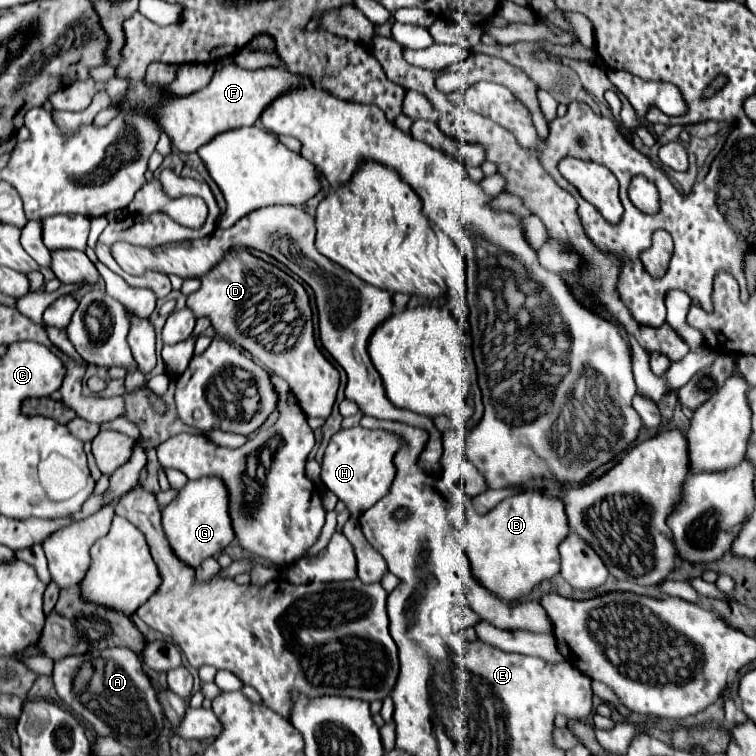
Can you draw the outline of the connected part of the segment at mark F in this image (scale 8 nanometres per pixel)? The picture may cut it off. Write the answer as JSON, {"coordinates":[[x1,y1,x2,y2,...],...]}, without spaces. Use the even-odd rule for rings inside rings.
{"coordinates":[[236,64,218,68,210,80,210,84,190,96,172,100,170,96,164,96,160,86,146,86,144,82,138,84,138,88,130,88,124,100,124,110,128,108,140,108,154,112,160,128,170,136,172,144,180,152,196,152,200,146,208,144,216,134,228,132,242,126,252,126,264,108,272,104,278,96,304,88,314,86,310,76,292,74,286,68,260,68,260,70,244,70]]}

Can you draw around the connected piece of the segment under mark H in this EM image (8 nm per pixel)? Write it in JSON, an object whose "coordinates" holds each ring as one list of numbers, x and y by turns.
{"coordinates":[[354,426,348,430,340,430,332,436,322,462,322,482,324,486,338,496,346,504,352,516,364,514,376,500,388,494,396,475,396,467,392,458,400,448,400,438,386,430,368,430,362,426]]}

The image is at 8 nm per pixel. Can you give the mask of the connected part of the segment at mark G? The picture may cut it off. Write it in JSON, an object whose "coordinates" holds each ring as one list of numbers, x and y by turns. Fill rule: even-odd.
{"coordinates":[[204,476,200,480,188,480,176,498,162,510,164,532,170,540,172,550,182,562,198,568,202,560,214,556,216,552,222,552,234,540,228,504,228,488,224,488,222,480,216,476]]}

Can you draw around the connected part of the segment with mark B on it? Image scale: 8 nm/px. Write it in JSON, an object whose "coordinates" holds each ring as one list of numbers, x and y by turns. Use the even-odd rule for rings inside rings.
{"coordinates":[[526,488,524,492,502,500,488,514,476,514,470,506,466,520,458,532,472,572,482,586,502,600,514,602,530,594,542,580,550,580,560,572,558,546,568,536,570,528,564,514,564,502,558,496,548,496,544,488]]}

